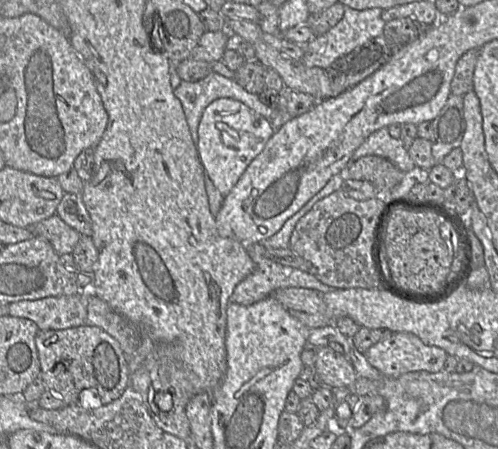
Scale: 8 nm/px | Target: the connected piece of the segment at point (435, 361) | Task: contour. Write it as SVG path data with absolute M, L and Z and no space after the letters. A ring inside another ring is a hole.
M393 332L364 353L367 361L387 377L415 371L437 373L444 370L447 355L442 348L426 345L410 332Z

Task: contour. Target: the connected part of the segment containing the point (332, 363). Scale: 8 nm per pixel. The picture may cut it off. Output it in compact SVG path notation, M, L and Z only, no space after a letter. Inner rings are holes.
M328 346L319 347L314 367L323 384L331 388L347 388L358 378L344 354Z

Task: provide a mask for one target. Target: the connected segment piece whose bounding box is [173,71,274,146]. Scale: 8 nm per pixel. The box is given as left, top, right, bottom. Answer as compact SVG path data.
M215 71L196 82L181 81L173 90L180 100L195 146L198 143L198 127L204 109L218 98L231 98L270 120L274 109L262 103L259 96L246 91L234 79L222 76Z

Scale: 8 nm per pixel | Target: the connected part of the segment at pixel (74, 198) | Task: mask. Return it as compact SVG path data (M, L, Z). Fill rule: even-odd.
M65 192L57 206L56 214L79 234L91 237L91 218L81 194Z

